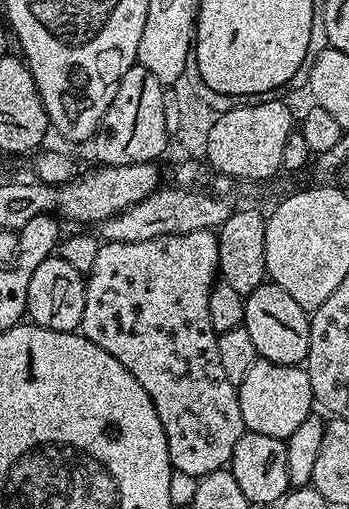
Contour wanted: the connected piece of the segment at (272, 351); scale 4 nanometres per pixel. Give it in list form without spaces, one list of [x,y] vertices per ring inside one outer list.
[[[265,283],[244,298],[243,329],[250,331],[250,339],[254,342],[257,354],[263,360],[273,361],[279,365],[300,365],[308,360],[310,347],[309,314],[282,287]]]

